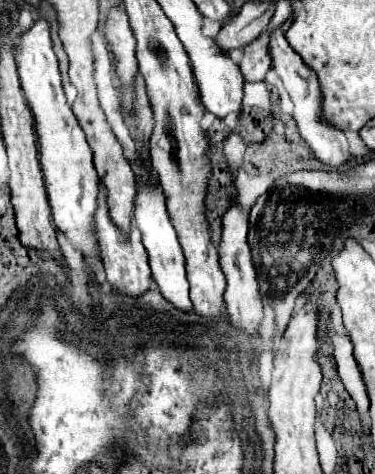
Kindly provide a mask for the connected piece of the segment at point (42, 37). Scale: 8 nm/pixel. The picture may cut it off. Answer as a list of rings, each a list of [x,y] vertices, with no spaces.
[[[38,20],[24,36],[16,34],[16,44],[20,50],[20,56],[18,56],[20,84],[36,120],[40,164],[44,172],[44,186],[46,186],[50,208],[52,208],[54,224],[66,234],[70,244],[84,258],[92,254],[94,262],[100,264],[98,246],[94,246],[94,234],[92,234],[92,220],[94,220],[96,194],[98,194],[100,180],[92,164],[92,150],[86,142],[86,136],[72,108],[68,106],[64,98],[58,60],[54,56],[50,32],[48,32],[48,22]]]

